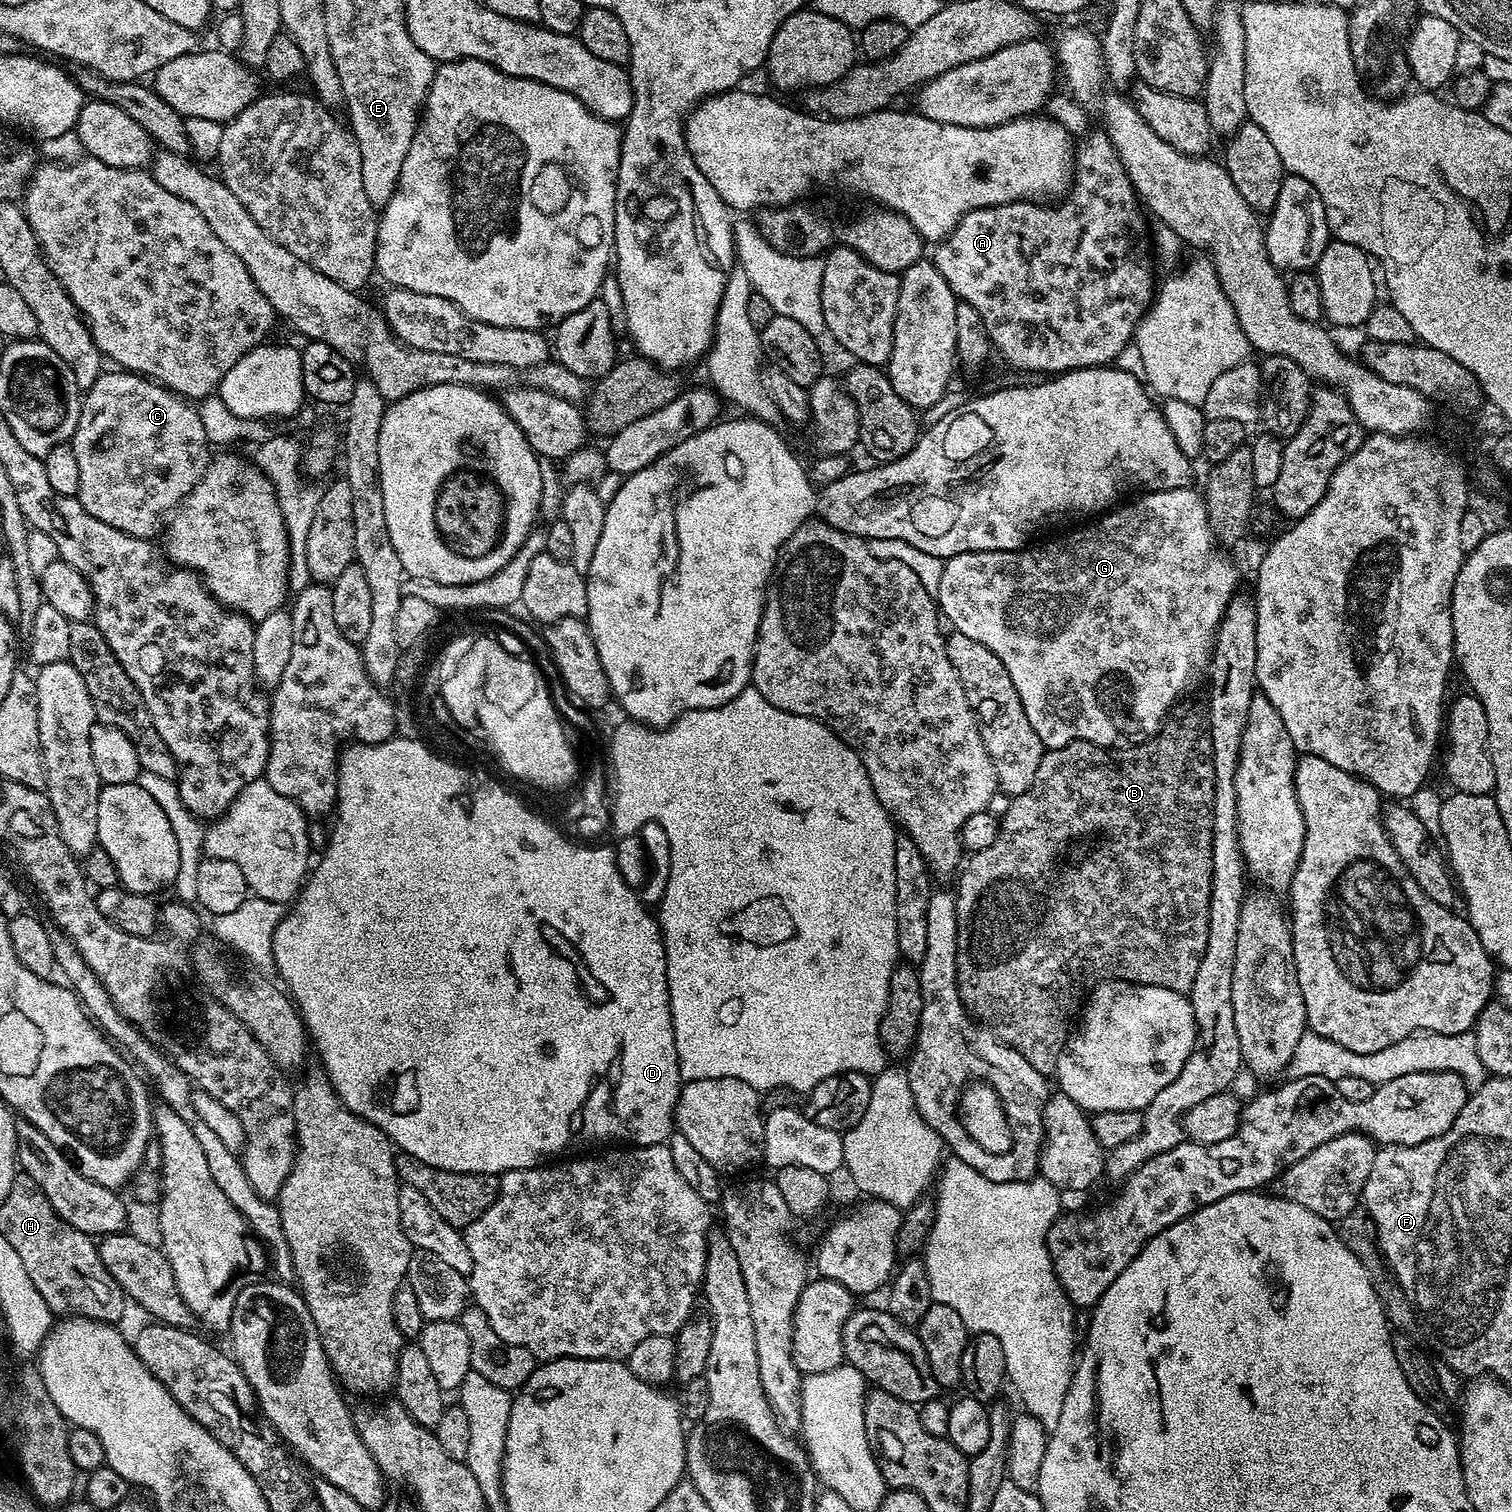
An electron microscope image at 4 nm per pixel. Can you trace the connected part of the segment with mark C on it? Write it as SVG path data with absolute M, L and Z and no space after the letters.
M123 370L112 371L116 372L101 371L100 377L83 393L80 401L78 426L70 441L74 450L74 458L78 458L78 475L80 478L80 495L78 498L86 510L86 514L94 514L94 518L98 518L98 522L106 522L106 526L114 526L114 530L122 530L134 538L146 540L155 537L156 531L158 531L157 533L161 531L169 513L179 505L180 501L188 497L192 487L204 476L210 459L210 451L208 452L210 443L207 440L205 430L203 430L202 418L199 417L197 409L185 397L176 395L163 384L159 384L147 376Z

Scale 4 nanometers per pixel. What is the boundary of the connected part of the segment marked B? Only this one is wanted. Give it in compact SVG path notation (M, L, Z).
M1188 712L1177 720L1169 719L1156 735L1133 744L1136 744L1133 748L1117 747L1112 750L1117 752L1112 752L1085 740L1075 740L1061 748L1047 749L1042 762L1038 762L1034 786L1030 786L1026 794L1011 797L1009 804L1012 805L1000 820L998 838L994 838L986 850L971 853L958 872L960 885L954 888L958 918L956 981L962 1002L969 1013L981 1012L989 1016L997 1024L999 1039L1018 1050L1018 1054L1022 1054L1034 1070L1046 1077L1055 1073L1058 1058L1081 1011L1082 1002L1087 1001L1089 992L1096 985L1103 984L1105 980L1126 980L1129 984L1162 986L1166 990L1188 994L1194 986L1194 974L1198 974L1202 954L1206 954L1206 938L1210 934L1212 827L1216 793L1208 725L1201 713L1199 716L1196 712Z

